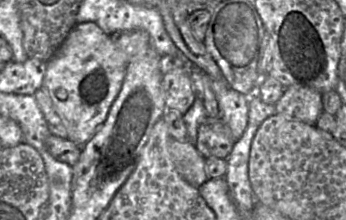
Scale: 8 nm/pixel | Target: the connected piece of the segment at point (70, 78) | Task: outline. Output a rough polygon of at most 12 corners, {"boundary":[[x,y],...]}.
{"boundary":[[76,24],[43,89],[82,147],[121,90],[124,54]]}

